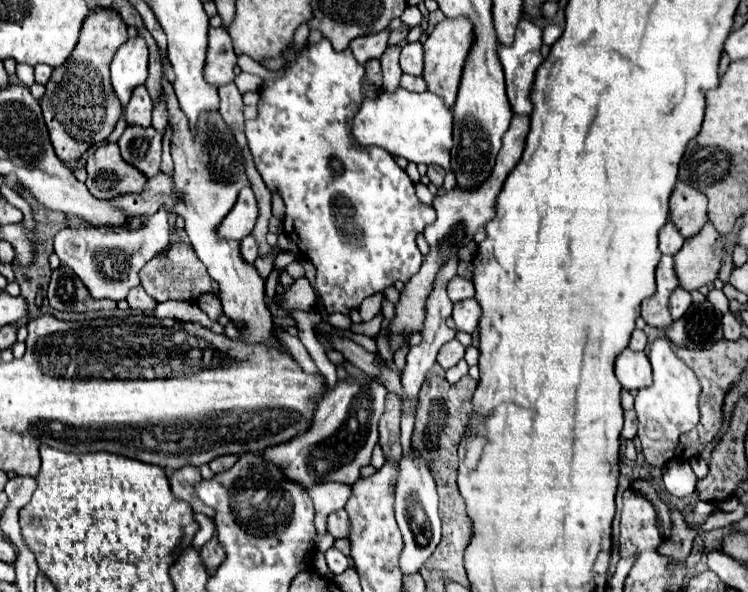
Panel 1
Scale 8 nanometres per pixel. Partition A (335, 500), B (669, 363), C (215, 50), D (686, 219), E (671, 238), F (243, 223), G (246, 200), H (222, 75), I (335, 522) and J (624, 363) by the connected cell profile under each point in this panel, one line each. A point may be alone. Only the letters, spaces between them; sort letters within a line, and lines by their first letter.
A
B
C H
D
E
F G
I
J

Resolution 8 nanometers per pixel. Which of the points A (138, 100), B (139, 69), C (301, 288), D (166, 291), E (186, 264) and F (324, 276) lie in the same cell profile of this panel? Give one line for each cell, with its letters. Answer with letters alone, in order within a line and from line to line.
A
B
C
D E
F

